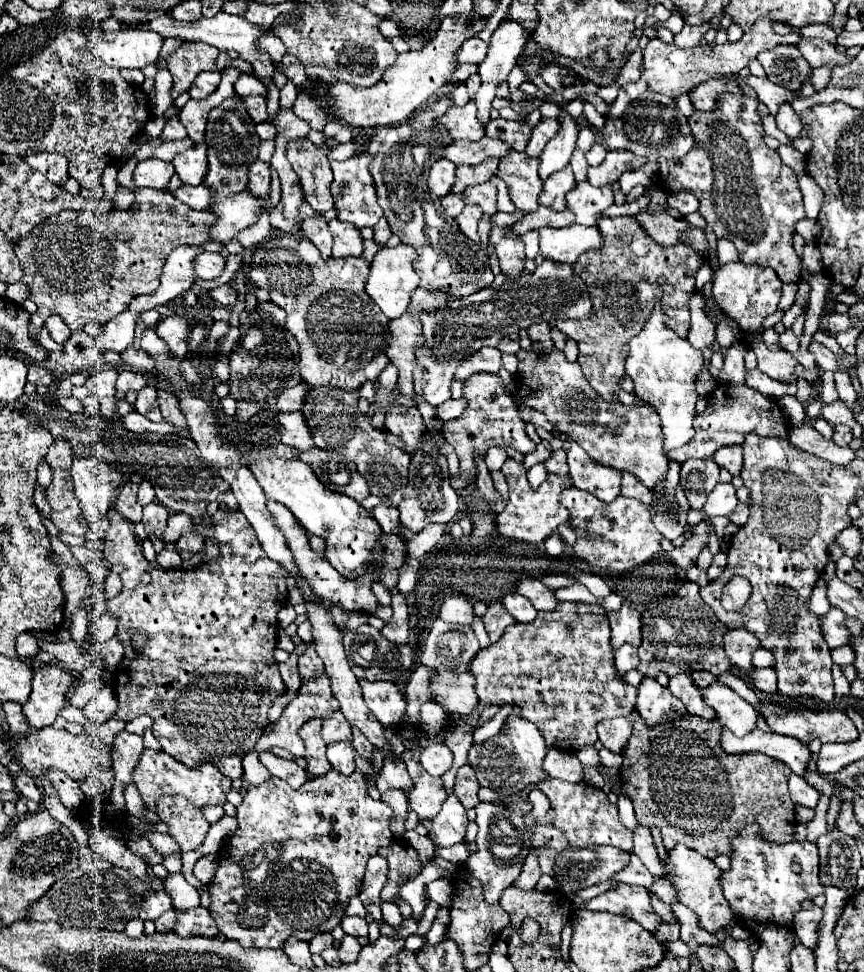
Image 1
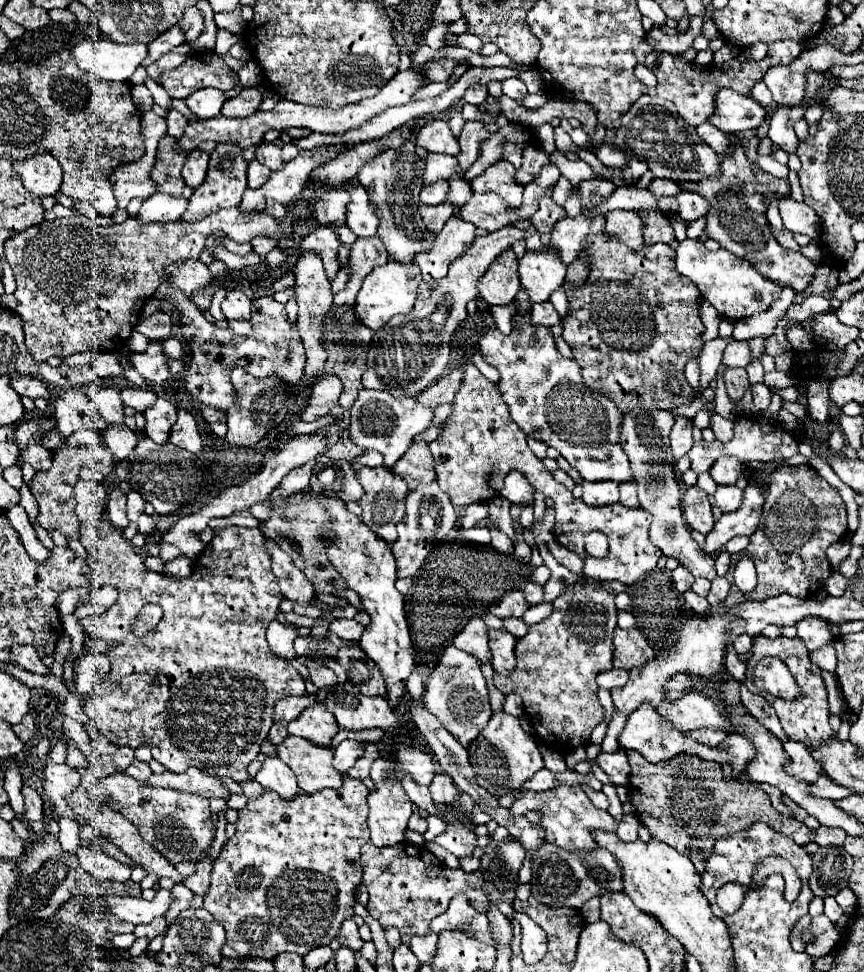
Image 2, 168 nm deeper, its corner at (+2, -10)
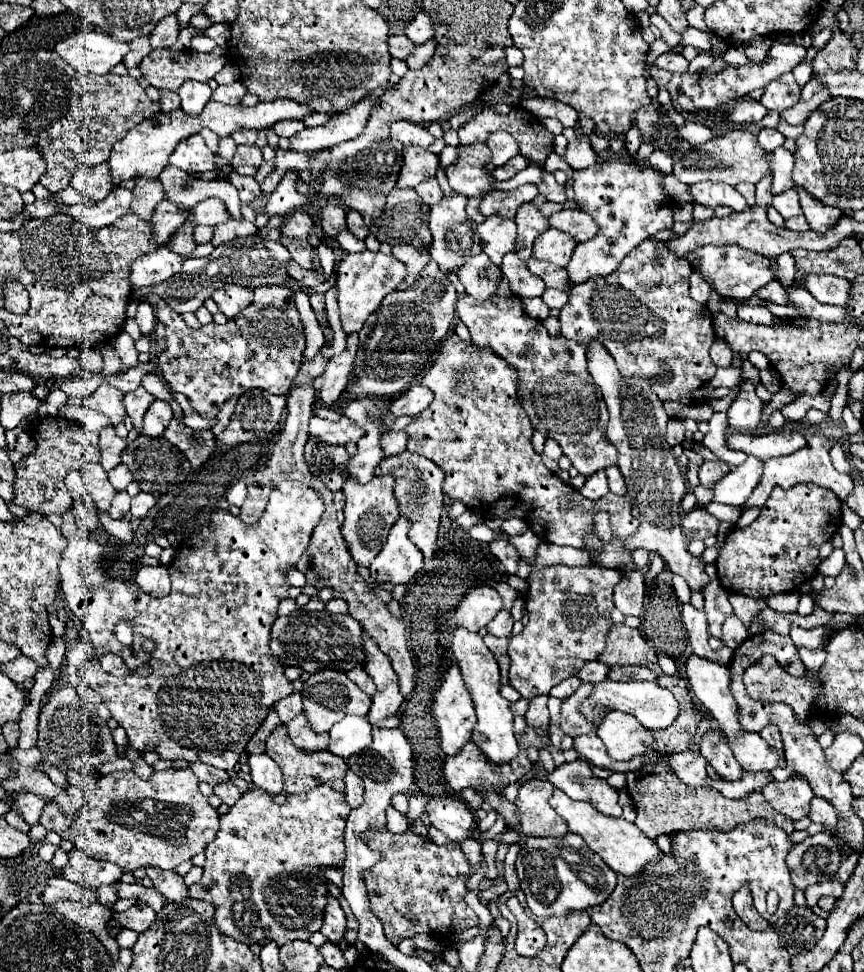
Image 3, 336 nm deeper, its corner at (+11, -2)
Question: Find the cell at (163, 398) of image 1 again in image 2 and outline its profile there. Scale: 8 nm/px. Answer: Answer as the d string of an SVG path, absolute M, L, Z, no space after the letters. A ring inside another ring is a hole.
M178 410L178 420L170 428L170 442L200 456L200 452L202 452L200 432L198 432L194 416L188 410Z

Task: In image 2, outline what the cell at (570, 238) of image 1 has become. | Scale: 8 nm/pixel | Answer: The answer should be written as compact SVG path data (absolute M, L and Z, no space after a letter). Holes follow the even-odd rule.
M548 246L544 252L526 252L520 260L520 280L530 302L546 302L562 286L566 268L554 246Z

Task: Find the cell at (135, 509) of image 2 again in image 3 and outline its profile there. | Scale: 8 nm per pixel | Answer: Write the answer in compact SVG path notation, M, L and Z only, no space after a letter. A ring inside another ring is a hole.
M117 492L117 496L113 498L113 504L109 508L109 516L115 520L123 518L129 512L129 502L131 502L131 498L127 492Z

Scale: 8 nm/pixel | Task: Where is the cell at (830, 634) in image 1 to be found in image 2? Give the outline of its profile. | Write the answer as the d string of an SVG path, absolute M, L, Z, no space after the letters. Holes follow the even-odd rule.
M818 616L802 618L796 624L796 628L798 628L798 636L804 640L804 644L810 652L820 650L834 640L832 630L830 630L830 622L824 618L818 618Z

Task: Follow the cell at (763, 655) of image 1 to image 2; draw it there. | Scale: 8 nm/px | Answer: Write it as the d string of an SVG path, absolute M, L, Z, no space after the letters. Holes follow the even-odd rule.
M730 646L728 648L728 654L726 654L726 670L736 678L736 680L744 680L744 676L746 676L746 662L744 660L740 660L740 656L734 652L734 648Z

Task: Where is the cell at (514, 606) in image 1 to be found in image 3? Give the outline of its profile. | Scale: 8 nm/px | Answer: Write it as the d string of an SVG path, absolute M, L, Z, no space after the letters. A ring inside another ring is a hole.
M501 610L489 624L487 624L487 632L493 636L509 636L513 628L513 618L507 610Z

